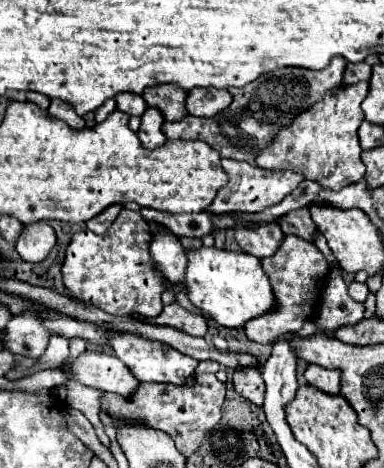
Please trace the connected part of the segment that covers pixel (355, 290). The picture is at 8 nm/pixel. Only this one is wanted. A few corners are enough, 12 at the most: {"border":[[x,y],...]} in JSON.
{"border":[[356,280],[348,292],[354,300],[364,302],[368,296],[368,286]]}

